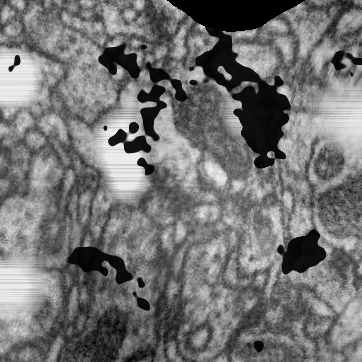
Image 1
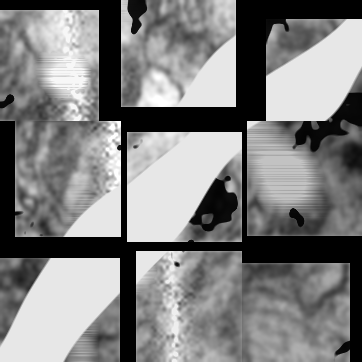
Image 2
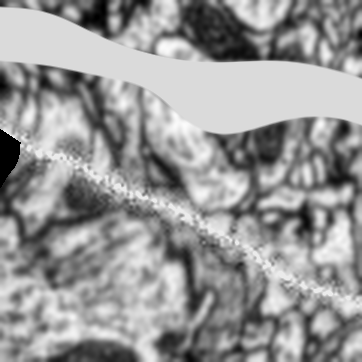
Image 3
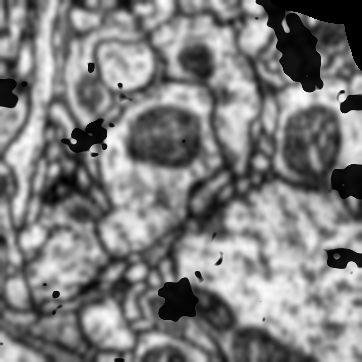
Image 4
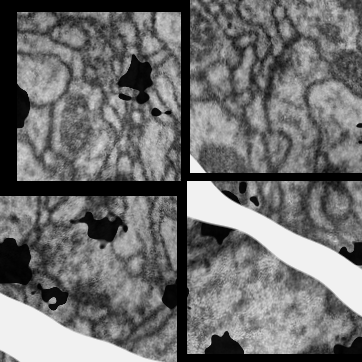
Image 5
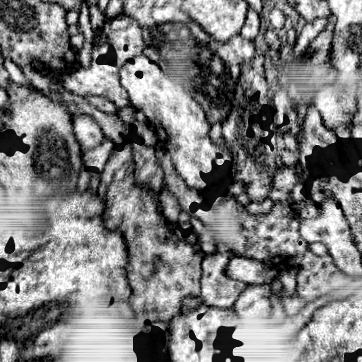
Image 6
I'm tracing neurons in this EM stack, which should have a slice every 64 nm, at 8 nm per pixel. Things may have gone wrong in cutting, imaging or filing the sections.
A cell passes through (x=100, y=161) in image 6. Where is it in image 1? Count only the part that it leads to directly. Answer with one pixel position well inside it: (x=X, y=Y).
(x=103, y=204)

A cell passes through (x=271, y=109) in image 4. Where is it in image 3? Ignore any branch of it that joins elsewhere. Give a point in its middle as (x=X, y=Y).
(x=100, y=150)

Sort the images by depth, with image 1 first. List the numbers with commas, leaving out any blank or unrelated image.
1, 2, 6, 3, 5, 4

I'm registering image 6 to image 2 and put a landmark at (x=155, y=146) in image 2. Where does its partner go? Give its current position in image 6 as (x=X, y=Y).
(x=165, y=99)

